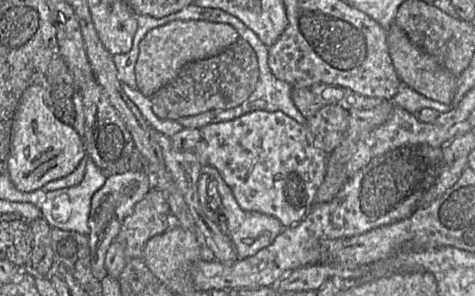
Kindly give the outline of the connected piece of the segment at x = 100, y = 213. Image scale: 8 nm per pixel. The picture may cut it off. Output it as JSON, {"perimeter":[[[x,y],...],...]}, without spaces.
{"perimeter":[[[127,171],[108,176],[104,185],[93,195],[88,219],[90,228],[88,237],[91,271],[97,279],[102,280],[107,275],[105,255],[110,245],[116,240],[125,218],[132,213],[134,206],[152,187],[153,179],[146,171]]]}

